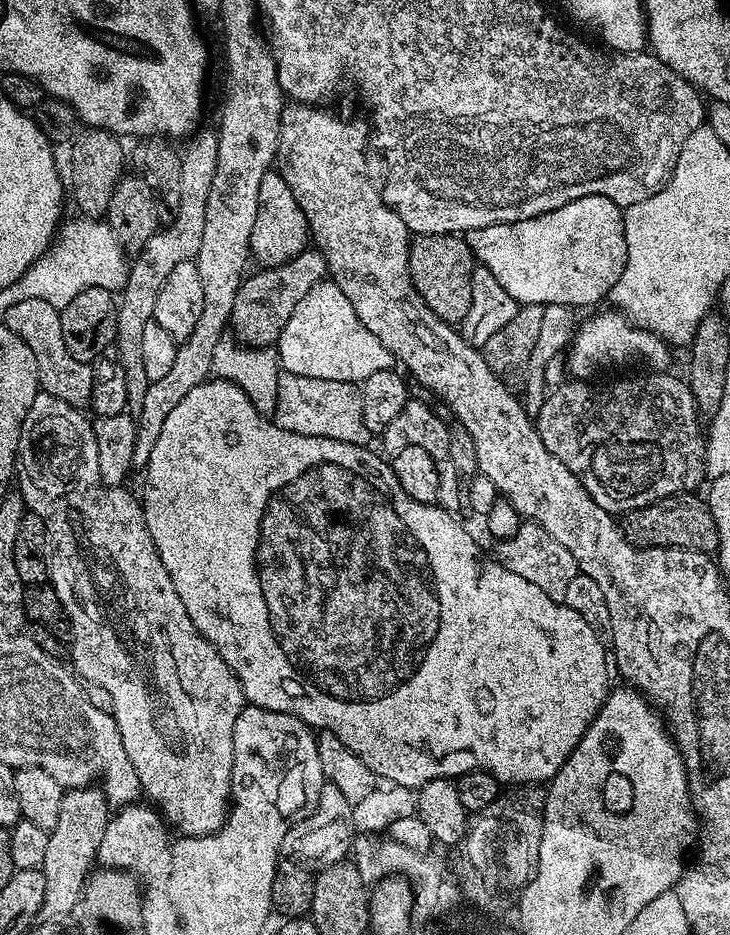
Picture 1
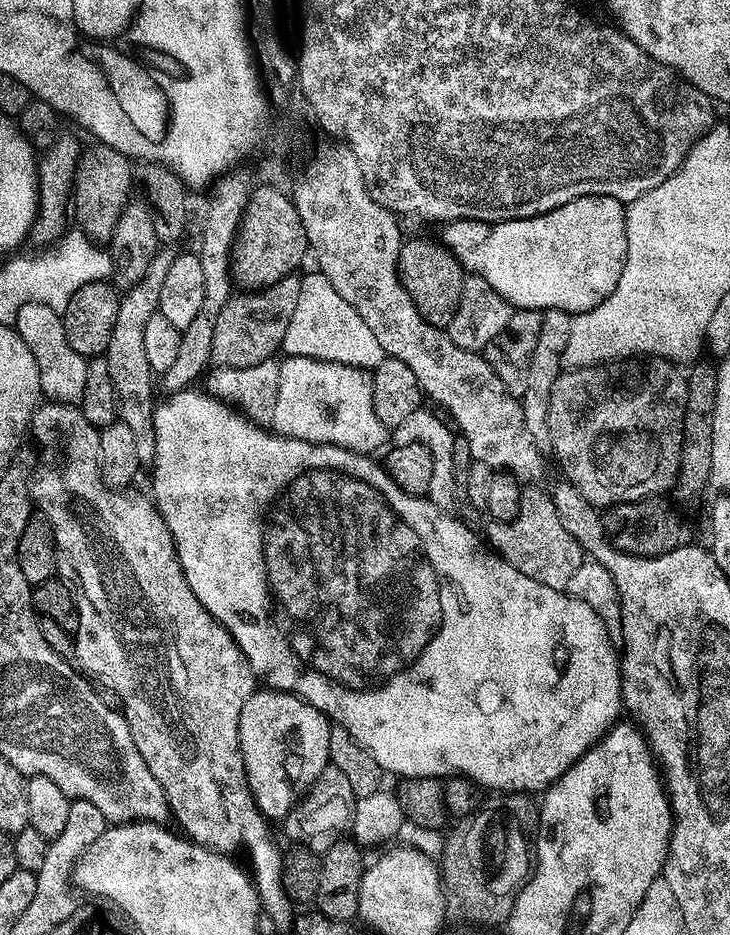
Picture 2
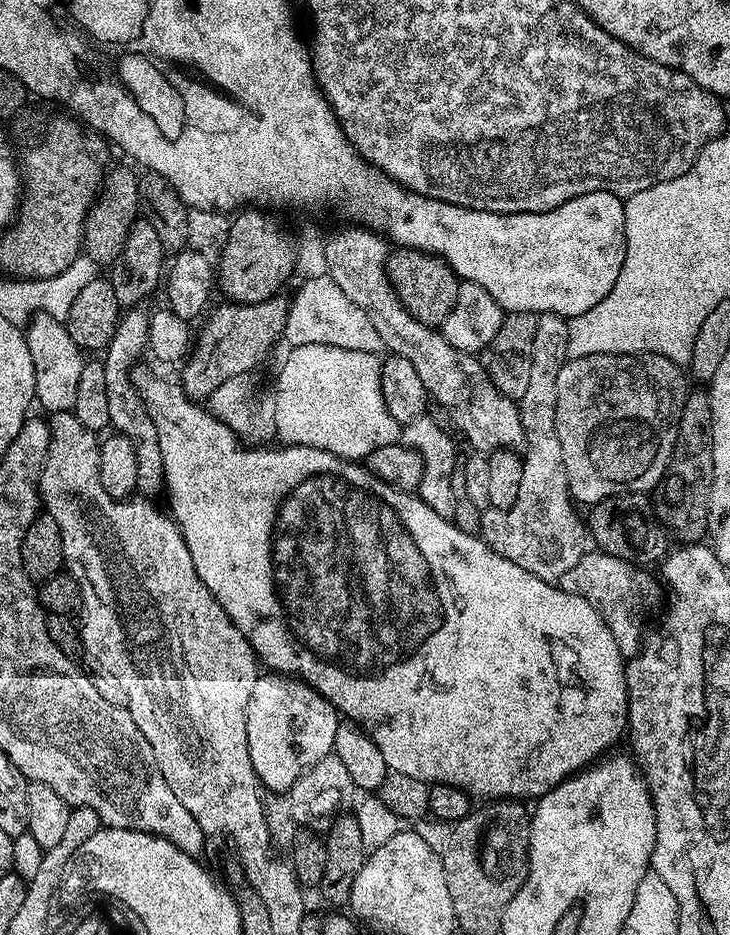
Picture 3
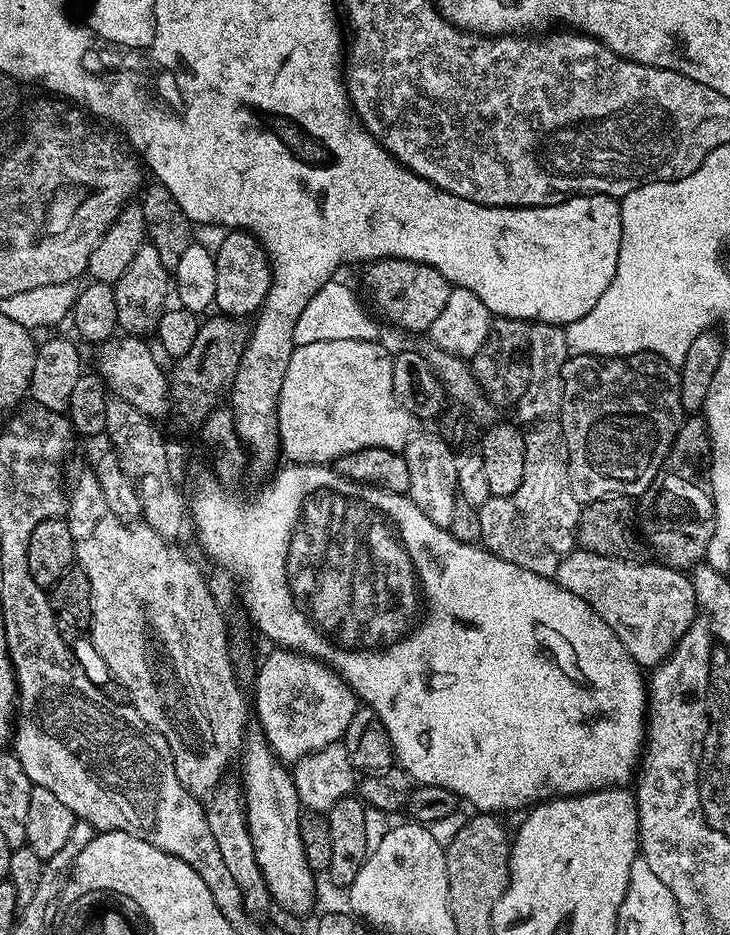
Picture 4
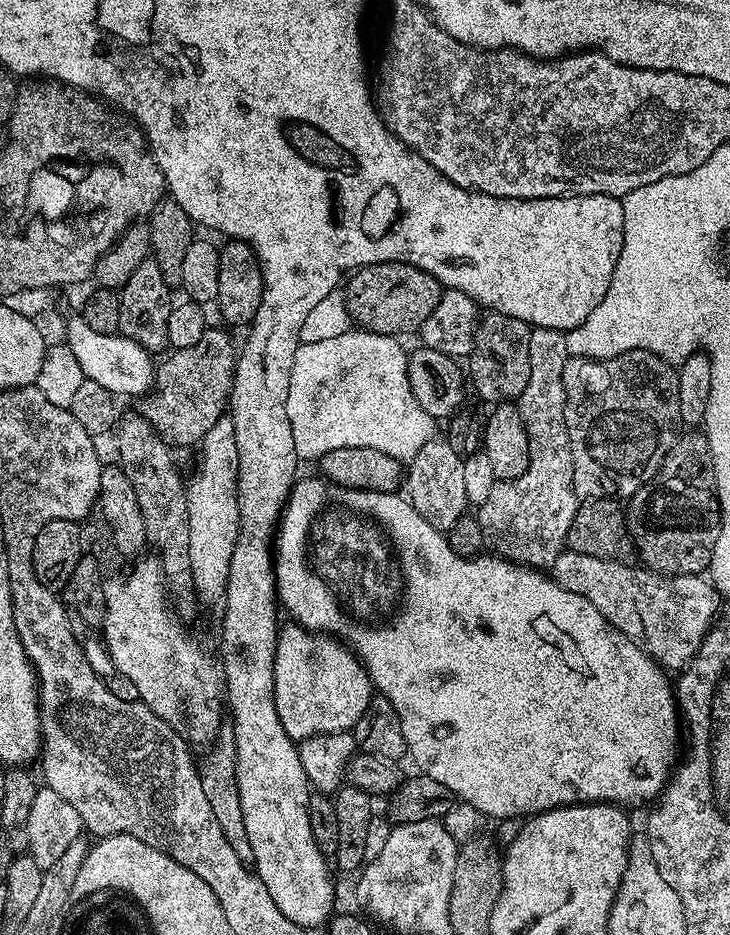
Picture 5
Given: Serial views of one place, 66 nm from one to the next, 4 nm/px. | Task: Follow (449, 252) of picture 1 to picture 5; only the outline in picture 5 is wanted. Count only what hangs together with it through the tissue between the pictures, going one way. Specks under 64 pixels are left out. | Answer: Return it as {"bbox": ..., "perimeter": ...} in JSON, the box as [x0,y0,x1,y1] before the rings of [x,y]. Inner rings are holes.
{"bbox":[342,262,442,338],"perimeter":[[[406,262],[369,264],[367,268],[355,269],[347,280],[348,289],[343,289],[342,295],[351,319],[365,332],[387,333],[390,329],[397,338],[404,338],[407,332],[419,333],[422,322],[438,306],[442,291],[442,285],[426,270]],[[391,324],[392,328],[388,328]]]}

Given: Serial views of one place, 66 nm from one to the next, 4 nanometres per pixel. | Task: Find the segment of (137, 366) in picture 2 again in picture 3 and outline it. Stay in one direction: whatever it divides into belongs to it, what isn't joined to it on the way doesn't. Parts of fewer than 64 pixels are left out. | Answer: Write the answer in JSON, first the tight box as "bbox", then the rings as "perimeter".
{"bbox":[102,306,164,498],"perimeter":[[[137,306],[134,308],[127,309],[121,315],[120,320],[118,323],[116,323],[116,329],[114,330],[114,338],[110,341],[108,344],[108,347],[106,351],[103,353],[102,359],[104,361],[104,369],[106,370],[106,399],[108,402],[108,405],[110,406],[110,425],[119,435],[122,436],[128,436],[130,442],[132,443],[132,446],[134,448],[134,458],[138,460],[138,478],[136,479],[136,487],[139,489],[141,493],[145,497],[152,498],[155,497],[155,492],[158,493],[163,489],[164,487],[164,467],[162,466],[162,450],[158,450],[158,430],[154,430],[154,422],[150,422],[150,414],[146,410],[146,406],[144,405],[143,398],[138,394],[138,390],[134,386],[134,382],[132,381],[132,369],[137,367],[138,361],[136,360],[139,358],[140,355],[145,355],[146,352],[146,345],[148,343],[148,317],[149,313],[147,311],[143,312],[145,309],[143,307]]]}

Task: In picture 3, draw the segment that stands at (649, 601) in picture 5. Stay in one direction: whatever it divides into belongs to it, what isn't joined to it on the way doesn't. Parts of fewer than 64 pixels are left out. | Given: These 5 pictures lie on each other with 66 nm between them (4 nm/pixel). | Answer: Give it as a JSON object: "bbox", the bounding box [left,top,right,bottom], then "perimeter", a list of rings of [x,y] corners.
{"bbox":[558,550,648,658],"perimeter":[[[589,550],[582,558],[578,558],[578,563],[571,570],[562,574],[558,582],[559,587],[565,588],[570,594],[578,594],[578,598],[586,598],[586,602],[598,610],[606,626],[610,626],[610,634],[614,634],[614,642],[618,642],[618,650],[625,658],[635,657],[642,647],[640,603],[648,588],[635,571],[639,572],[629,561],[599,550]]]}

